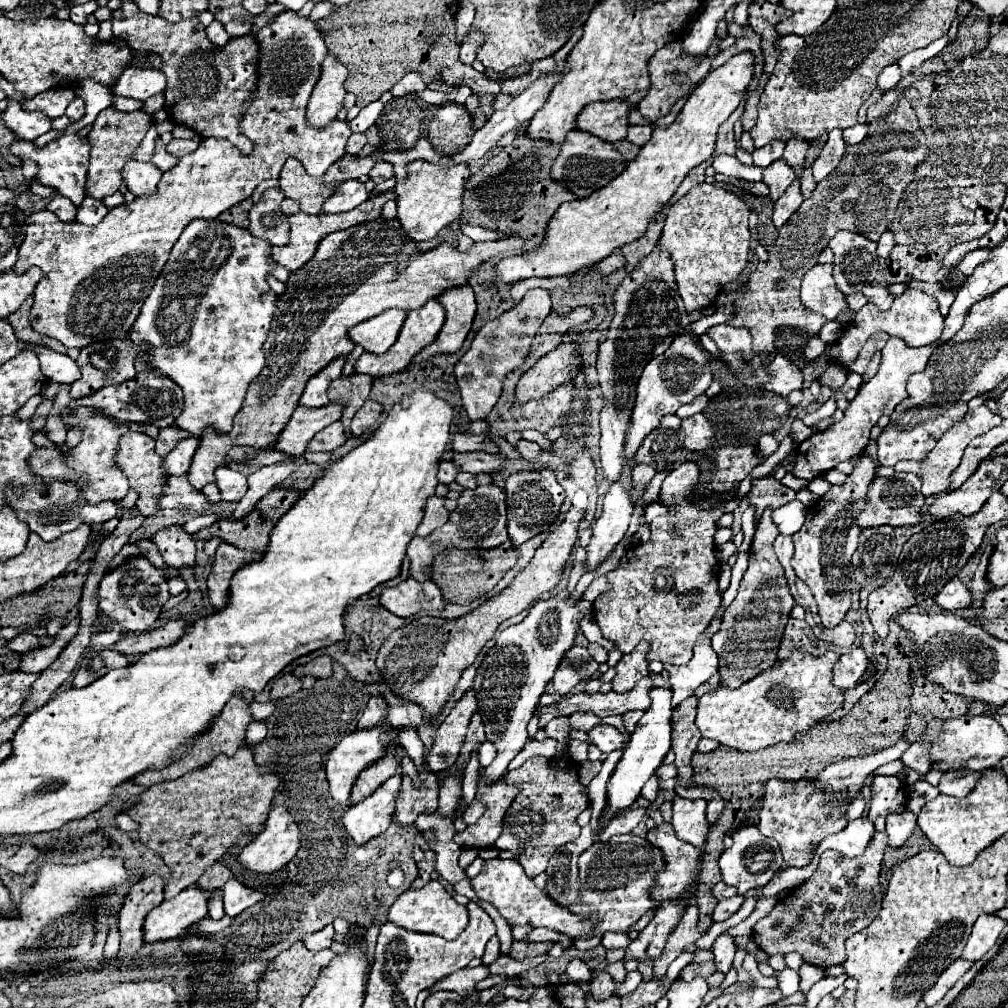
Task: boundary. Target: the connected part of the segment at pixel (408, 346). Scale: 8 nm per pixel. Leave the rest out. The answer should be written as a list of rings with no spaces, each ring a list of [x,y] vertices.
[[[428,301],[428,305],[424,305],[422,309],[416,309],[416,311],[408,311],[406,313],[406,319],[404,319],[404,325],[400,329],[400,335],[396,339],[396,343],[390,347],[390,351],[386,351],[384,355],[374,355],[374,353],[362,353],[362,357],[356,361],[356,371],[358,373],[366,373],[370,377],[384,377],[384,375],[394,375],[394,373],[402,373],[410,361],[414,359],[416,353],[420,353],[424,347],[428,347],[442,323],[444,323],[444,317],[446,317],[446,309],[438,303],[438,301]]]

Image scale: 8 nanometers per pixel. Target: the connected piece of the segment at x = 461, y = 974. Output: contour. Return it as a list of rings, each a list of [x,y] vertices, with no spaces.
[[[484,965],[475,968],[465,967],[434,984],[432,991],[454,991],[462,996],[467,996],[475,991],[476,984],[488,976]]]

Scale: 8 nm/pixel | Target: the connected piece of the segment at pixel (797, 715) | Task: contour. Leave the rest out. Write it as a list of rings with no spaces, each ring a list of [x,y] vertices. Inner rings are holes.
[[[794,651],[786,661],[750,679],[738,689],[718,687],[714,693],[704,695],[698,703],[696,715],[696,725],[702,737],[738,751],[758,751],[780,741],[794,741],[798,733],[810,731],[824,717],[842,707],[844,691],[832,685],[832,669],[838,659],[840,655],[834,651],[820,657]]]

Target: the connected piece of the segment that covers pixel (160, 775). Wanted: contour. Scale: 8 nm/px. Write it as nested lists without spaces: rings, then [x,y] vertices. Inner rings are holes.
[[[232,697],[232,699],[224,705],[222,715],[214,721],[214,725],[212,725],[206,733],[202,733],[202,737],[198,737],[198,741],[196,741],[196,745],[194,745],[194,749],[192,749],[190,755],[182,757],[182,759],[176,761],[176,763],[170,763],[170,765],[168,765],[166,769],[162,769],[162,771],[148,771],[148,773],[142,773],[142,775],[138,775],[138,777],[132,777],[132,783],[144,785],[144,787],[152,787],[152,785],[156,785],[156,783],[160,783],[160,781],[172,781],[172,779],[178,779],[178,777],[182,777],[182,775],[186,775],[186,773],[190,773],[190,771],[202,769],[202,767],[210,765],[210,763],[212,763],[218,755],[222,755],[222,753],[226,753],[228,757],[232,757],[232,755],[244,745],[246,727],[248,727],[250,723],[252,723],[252,715],[250,715],[250,709],[248,709],[248,701],[244,701],[244,699],[240,699],[240,697]]]

